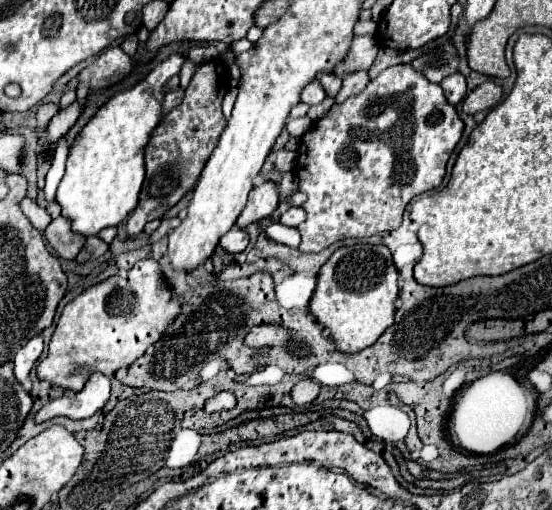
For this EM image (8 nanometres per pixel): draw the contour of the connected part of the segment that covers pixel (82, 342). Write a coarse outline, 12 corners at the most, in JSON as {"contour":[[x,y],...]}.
{"contour":[[153,258],[63,308],[37,376],[79,392],[181,312]]}

